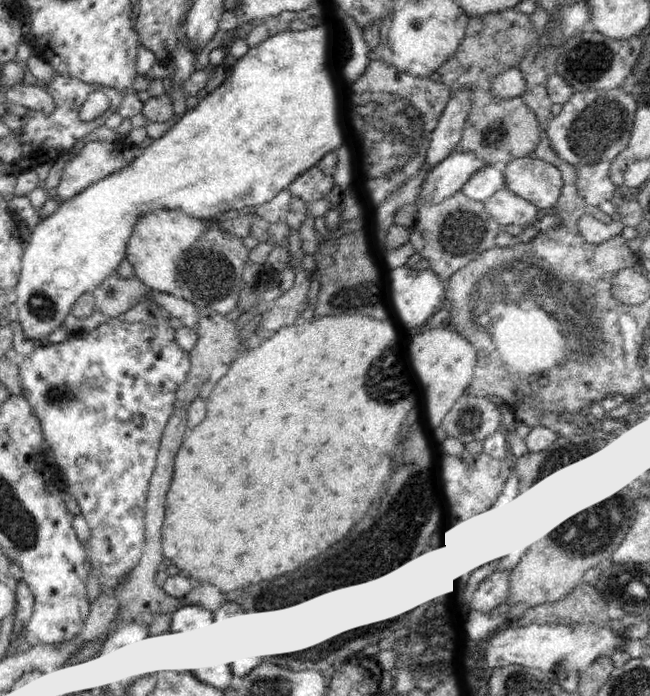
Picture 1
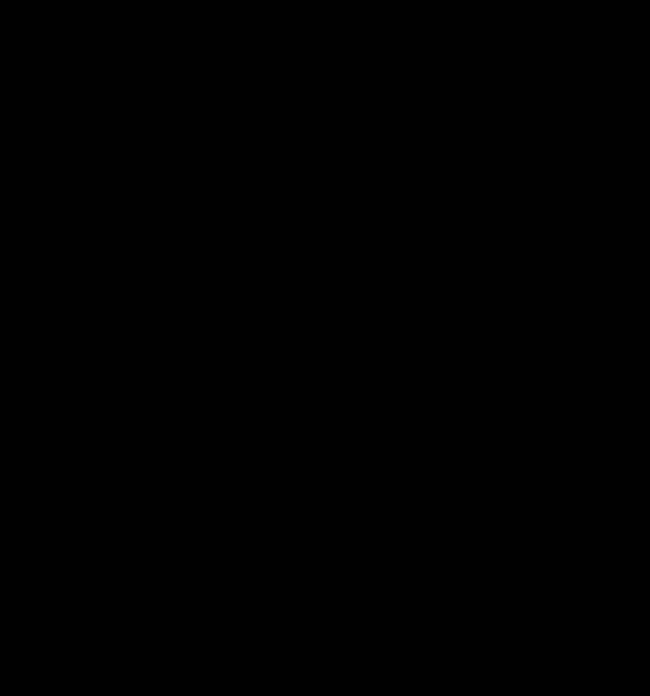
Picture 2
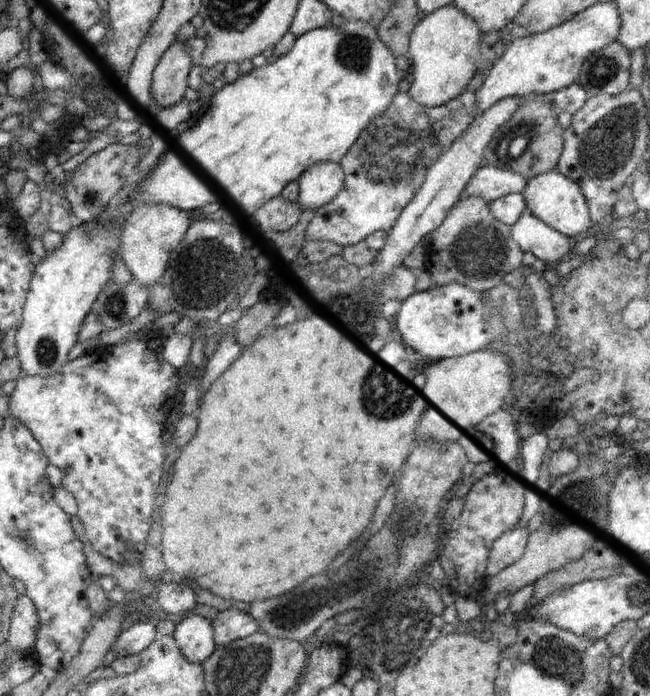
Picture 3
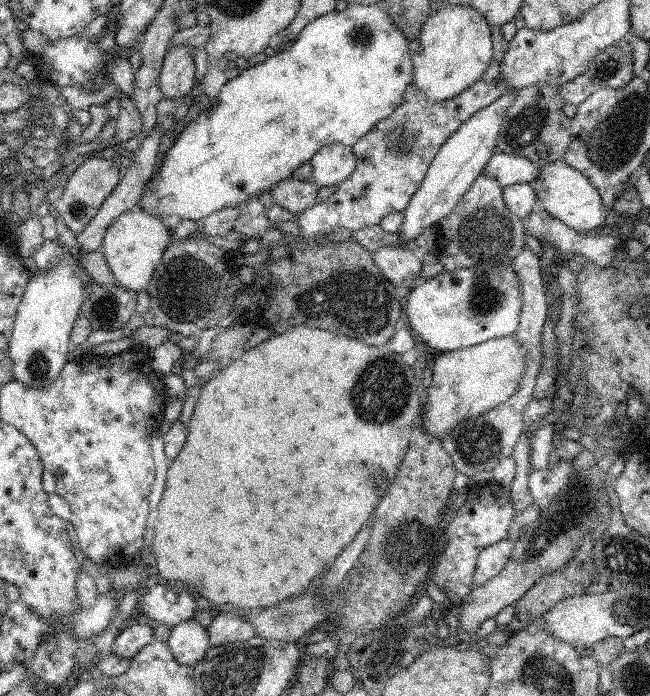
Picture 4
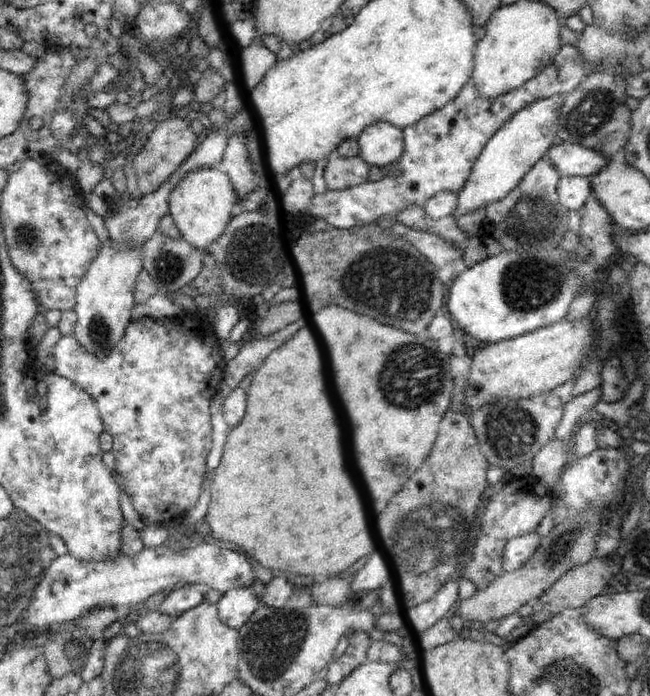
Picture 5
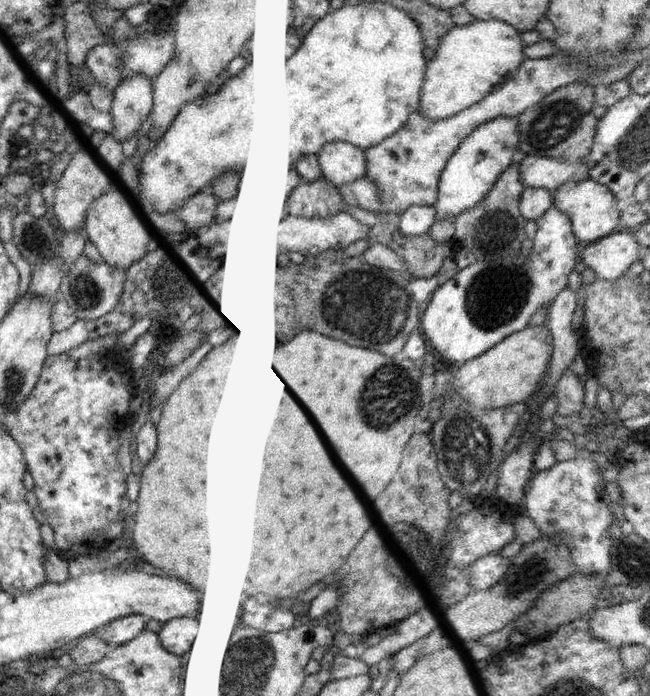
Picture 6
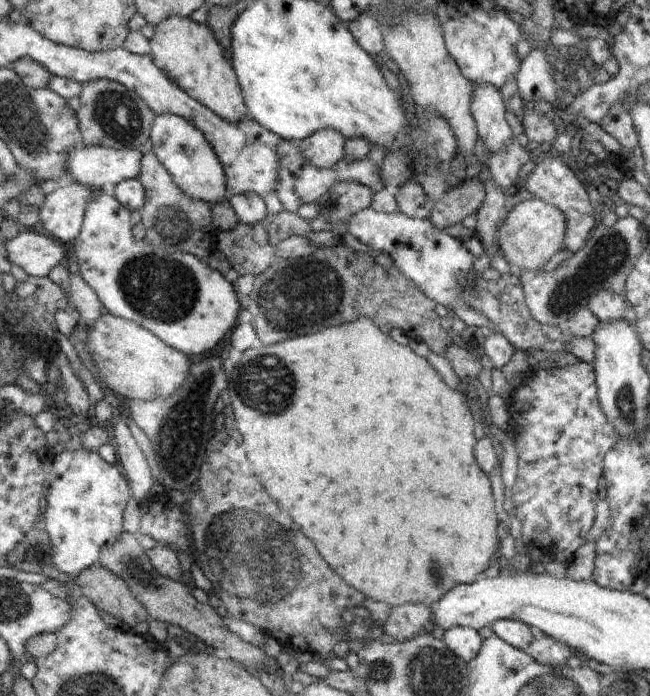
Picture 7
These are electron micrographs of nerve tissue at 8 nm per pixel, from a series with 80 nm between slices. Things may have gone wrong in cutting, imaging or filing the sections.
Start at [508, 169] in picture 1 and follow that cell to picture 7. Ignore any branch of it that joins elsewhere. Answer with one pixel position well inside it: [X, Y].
[61, 215]

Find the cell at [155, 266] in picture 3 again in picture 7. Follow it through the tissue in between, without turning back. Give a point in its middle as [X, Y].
[531, 235]

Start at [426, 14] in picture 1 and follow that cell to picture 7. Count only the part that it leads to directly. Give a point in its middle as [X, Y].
[186, 53]

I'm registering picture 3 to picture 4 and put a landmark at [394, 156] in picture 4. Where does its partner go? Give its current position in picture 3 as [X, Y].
[382, 169]

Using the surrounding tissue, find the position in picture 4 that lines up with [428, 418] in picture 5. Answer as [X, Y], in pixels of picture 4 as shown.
[398, 430]

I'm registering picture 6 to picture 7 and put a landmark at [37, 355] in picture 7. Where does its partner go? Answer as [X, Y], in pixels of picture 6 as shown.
[609, 360]

